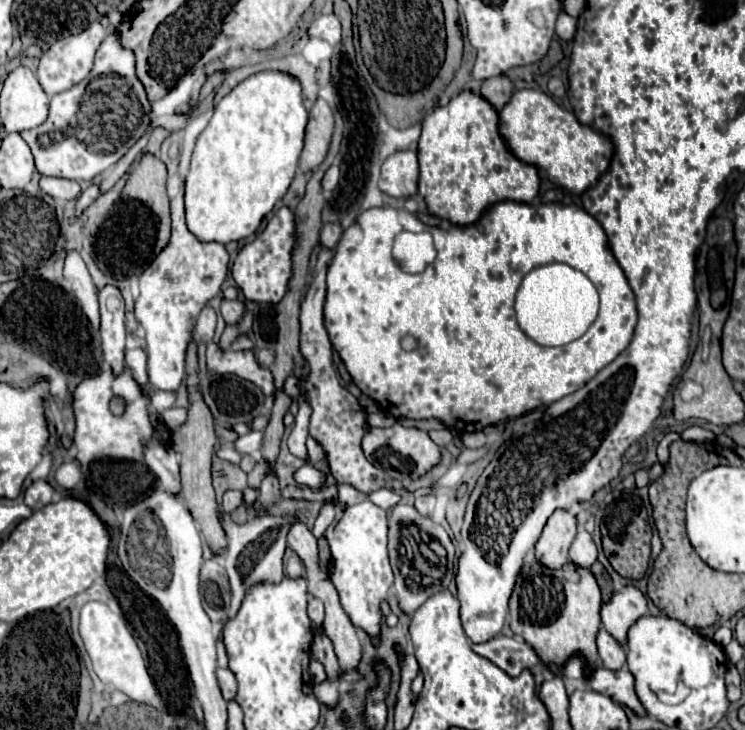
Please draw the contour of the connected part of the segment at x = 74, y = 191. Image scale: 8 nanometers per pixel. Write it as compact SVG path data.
M42 177L40 187L44 193L52 195L58 201L72 201L80 195L80 183L72 179L58 179L58 177Z

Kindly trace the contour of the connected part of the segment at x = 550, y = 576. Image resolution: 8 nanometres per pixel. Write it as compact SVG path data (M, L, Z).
M534 557L524 561L522 571L518 575L518 583L514 585L512 597L510 597L510 629L520 635L528 645L536 649L536 653L546 663L562 665L570 655L582 653L590 665L596 663L596 633L600 629L600 587L586 567L574 567L574 563L566 563L566 567L560 569L548 569L546 565L538 563Z

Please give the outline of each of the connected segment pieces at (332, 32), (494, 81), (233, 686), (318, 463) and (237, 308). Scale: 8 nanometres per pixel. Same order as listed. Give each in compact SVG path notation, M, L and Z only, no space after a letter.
M322 15L310 25L308 35L320 37L320 39L328 41L330 45L336 45L340 41L340 35L342 35L342 25L340 25L336 15Z
M500 75L500 77L486 79L480 93L482 93L498 111L502 111L502 107L506 107L506 103L510 101L510 95L514 95L514 91L516 91L516 87L514 87L512 79L506 77L506 75Z
M218 669L216 671L218 675L218 685L222 689L222 695L226 701L230 699L236 699L236 691L238 691L238 681L234 677L234 673L230 669Z
M308 437L306 447L308 447L308 459L300 469L294 471L294 479L298 485L306 485L312 491L322 491L326 487L326 477L330 475L326 451L314 437Z
M222 297L220 313L222 313L222 317L224 317L226 323L236 325L242 319L242 315L244 315L244 305L240 305L238 301L230 301L230 299L224 299Z

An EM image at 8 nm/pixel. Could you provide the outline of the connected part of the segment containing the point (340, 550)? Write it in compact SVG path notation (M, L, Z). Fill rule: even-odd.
M372 501L356 503L354 507L346 507L338 513L334 523L326 529L324 537L328 539L332 551L332 569L330 577L334 587L338 589L340 603L348 613L354 627L364 629L378 643L380 631L380 601L386 599L388 589L394 583L394 573L388 563L388 529L386 529L386 511L374 505Z

